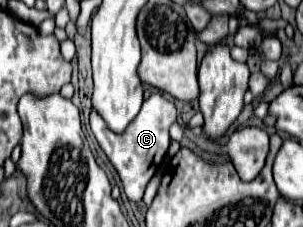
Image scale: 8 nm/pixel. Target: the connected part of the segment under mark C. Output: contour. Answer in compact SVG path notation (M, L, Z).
M153 93L143 103L141 113L137 115L137 119L121 135L107 129L105 121L95 111L91 113L91 131L97 137L97 143L101 145L101 149L109 157L109 161L113 163L113 167L117 169L129 201L139 203L143 199L147 183L157 173L157 165L163 161L163 157L165 157L167 149L169 149L169 143L171 143L169 127L175 123L175 117L177 117L177 111L175 111L173 101L167 99L161 93Z

